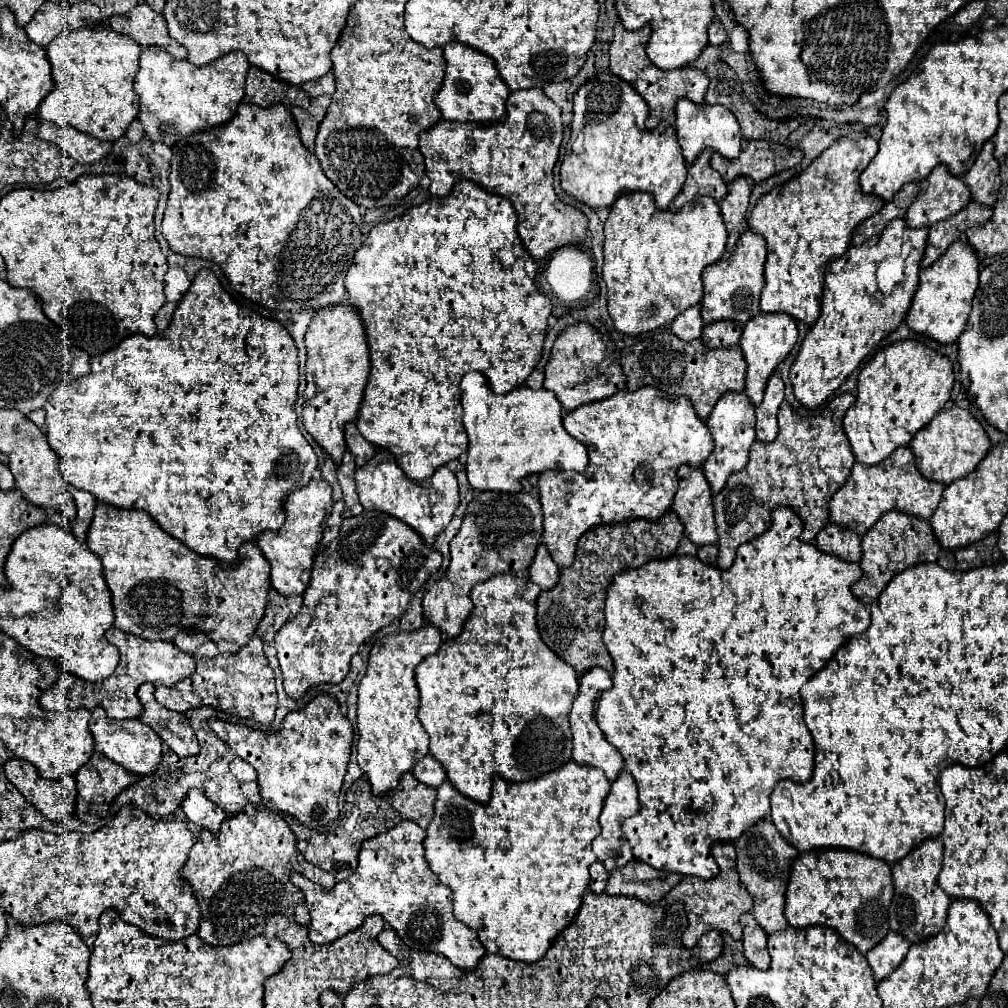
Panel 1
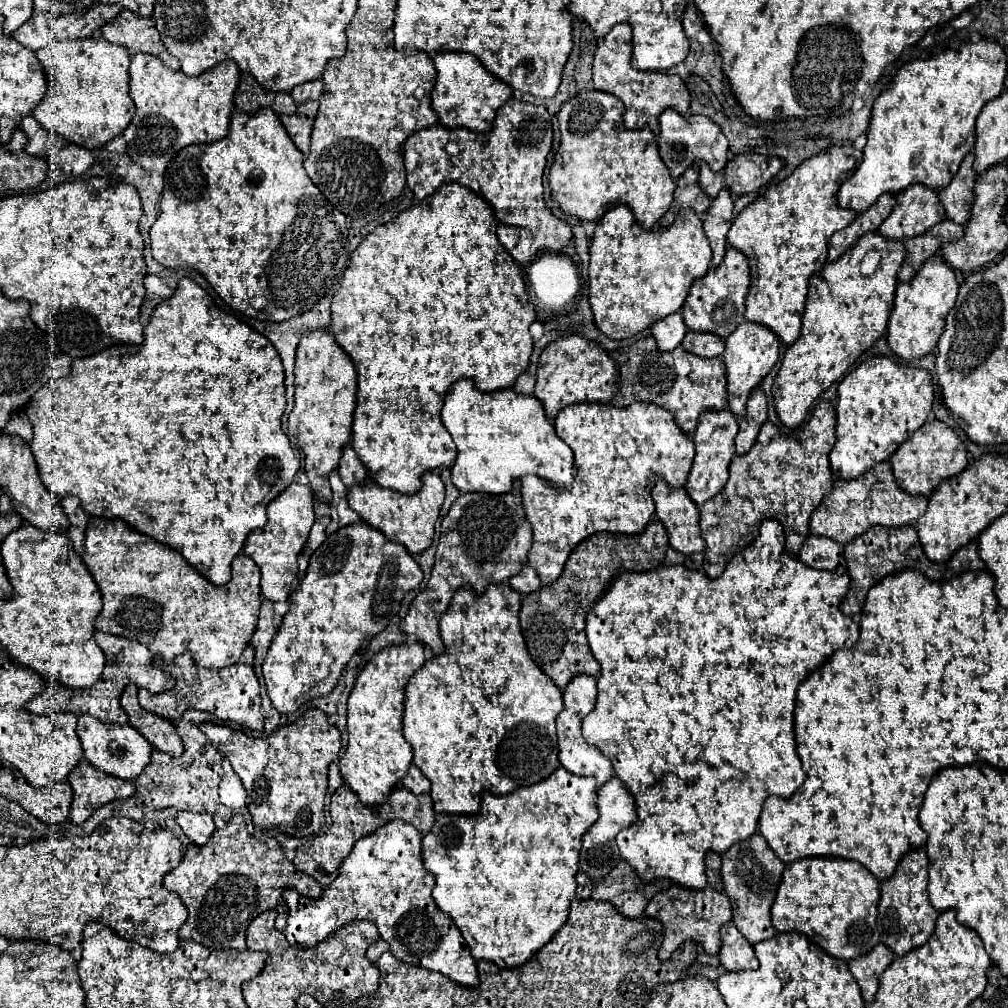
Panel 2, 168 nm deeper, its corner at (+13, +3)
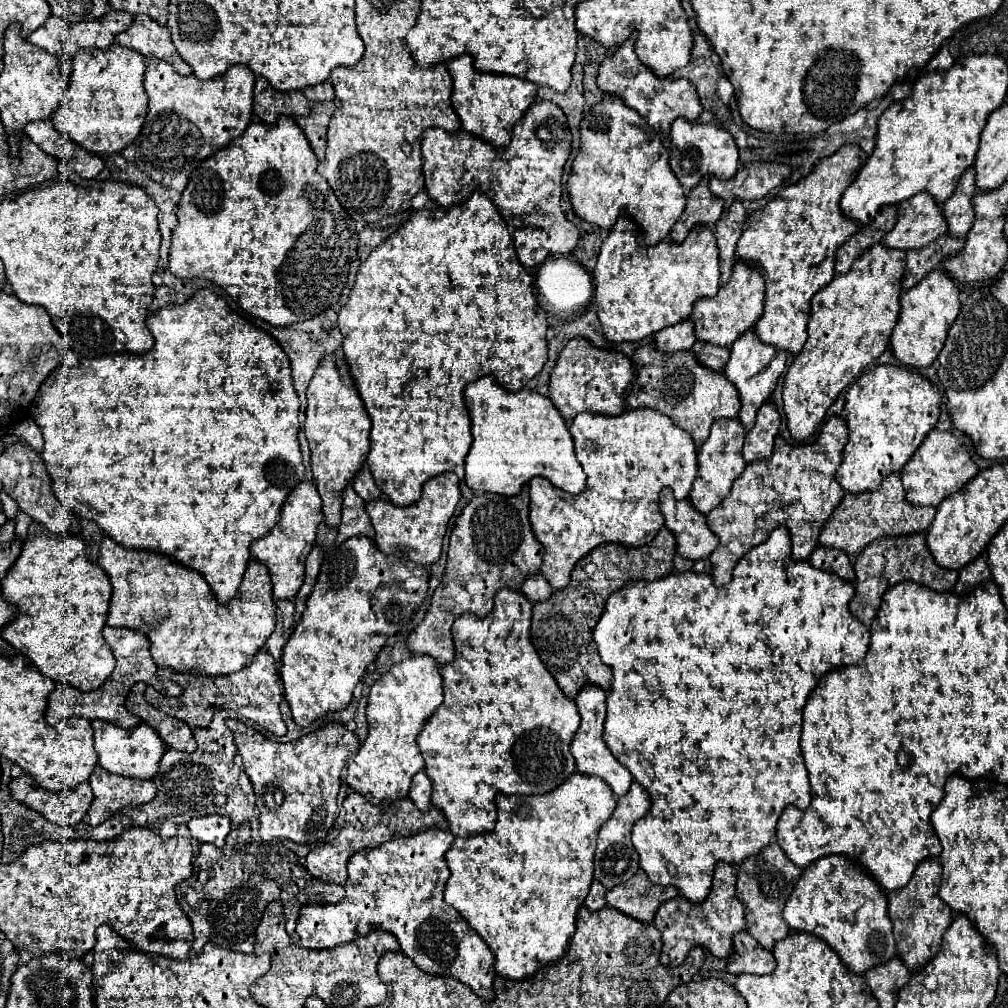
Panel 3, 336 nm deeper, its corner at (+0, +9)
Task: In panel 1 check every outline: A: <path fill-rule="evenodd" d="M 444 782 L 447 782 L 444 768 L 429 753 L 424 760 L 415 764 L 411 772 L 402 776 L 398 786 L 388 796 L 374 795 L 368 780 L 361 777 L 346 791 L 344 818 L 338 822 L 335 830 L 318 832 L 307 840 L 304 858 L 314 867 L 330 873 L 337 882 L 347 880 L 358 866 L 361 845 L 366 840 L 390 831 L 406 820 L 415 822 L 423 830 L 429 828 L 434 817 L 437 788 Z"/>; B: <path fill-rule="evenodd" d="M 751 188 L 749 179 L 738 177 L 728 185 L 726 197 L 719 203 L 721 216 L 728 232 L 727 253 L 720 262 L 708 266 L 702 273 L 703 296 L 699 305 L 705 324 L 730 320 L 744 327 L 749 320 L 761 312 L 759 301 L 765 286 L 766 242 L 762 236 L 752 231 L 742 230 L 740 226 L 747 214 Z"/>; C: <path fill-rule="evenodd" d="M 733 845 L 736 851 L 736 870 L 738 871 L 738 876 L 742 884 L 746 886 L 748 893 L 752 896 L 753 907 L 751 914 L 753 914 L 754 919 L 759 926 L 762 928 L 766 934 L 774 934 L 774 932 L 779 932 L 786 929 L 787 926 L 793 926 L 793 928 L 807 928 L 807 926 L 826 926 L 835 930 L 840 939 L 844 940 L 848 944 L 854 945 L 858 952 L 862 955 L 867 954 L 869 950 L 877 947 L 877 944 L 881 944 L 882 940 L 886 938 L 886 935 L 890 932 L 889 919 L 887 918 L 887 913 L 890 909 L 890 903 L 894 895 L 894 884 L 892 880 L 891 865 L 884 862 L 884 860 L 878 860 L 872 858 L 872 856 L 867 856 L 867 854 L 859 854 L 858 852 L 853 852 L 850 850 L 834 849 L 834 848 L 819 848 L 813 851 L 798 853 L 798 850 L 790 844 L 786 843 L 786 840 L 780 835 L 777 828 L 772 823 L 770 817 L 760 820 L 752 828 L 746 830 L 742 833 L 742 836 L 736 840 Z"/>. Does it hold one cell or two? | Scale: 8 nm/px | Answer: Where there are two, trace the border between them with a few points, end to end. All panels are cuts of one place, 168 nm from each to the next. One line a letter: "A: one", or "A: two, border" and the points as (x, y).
A: two, border (412, 771), (411, 773), (419, 781), (436, 789)
B: two, border (742, 230), (733, 252), (726, 255)
C: two, border (799, 853), (791, 863), (789, 880), (784, 896), (783, 914), (789, 925)

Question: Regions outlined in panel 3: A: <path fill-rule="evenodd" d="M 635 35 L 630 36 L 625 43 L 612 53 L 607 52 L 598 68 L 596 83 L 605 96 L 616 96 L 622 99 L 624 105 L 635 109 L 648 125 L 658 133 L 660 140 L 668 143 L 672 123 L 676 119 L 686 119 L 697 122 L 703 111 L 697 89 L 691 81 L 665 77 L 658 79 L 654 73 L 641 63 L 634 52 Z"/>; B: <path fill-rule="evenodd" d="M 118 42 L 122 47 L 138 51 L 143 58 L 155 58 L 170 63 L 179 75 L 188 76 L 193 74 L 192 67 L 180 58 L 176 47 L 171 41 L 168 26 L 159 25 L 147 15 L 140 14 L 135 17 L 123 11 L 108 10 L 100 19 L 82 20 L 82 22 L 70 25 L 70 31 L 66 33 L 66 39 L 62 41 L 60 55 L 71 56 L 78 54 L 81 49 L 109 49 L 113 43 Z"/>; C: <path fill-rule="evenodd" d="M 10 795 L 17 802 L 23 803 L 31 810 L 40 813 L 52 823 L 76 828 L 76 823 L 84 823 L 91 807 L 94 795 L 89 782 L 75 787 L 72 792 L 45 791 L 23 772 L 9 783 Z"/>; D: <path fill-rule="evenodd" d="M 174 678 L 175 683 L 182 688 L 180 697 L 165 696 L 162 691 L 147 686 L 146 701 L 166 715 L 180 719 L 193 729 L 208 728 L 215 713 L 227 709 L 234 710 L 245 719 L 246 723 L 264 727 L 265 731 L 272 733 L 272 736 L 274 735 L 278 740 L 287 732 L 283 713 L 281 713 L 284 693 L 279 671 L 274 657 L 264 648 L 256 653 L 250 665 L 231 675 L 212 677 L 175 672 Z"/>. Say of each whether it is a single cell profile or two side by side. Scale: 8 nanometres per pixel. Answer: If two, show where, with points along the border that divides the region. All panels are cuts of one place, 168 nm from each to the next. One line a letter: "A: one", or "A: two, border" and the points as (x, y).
A: one
B: two, border (136, 17), (125, 30), (114, 38), (115, 41)
C: one
D: one

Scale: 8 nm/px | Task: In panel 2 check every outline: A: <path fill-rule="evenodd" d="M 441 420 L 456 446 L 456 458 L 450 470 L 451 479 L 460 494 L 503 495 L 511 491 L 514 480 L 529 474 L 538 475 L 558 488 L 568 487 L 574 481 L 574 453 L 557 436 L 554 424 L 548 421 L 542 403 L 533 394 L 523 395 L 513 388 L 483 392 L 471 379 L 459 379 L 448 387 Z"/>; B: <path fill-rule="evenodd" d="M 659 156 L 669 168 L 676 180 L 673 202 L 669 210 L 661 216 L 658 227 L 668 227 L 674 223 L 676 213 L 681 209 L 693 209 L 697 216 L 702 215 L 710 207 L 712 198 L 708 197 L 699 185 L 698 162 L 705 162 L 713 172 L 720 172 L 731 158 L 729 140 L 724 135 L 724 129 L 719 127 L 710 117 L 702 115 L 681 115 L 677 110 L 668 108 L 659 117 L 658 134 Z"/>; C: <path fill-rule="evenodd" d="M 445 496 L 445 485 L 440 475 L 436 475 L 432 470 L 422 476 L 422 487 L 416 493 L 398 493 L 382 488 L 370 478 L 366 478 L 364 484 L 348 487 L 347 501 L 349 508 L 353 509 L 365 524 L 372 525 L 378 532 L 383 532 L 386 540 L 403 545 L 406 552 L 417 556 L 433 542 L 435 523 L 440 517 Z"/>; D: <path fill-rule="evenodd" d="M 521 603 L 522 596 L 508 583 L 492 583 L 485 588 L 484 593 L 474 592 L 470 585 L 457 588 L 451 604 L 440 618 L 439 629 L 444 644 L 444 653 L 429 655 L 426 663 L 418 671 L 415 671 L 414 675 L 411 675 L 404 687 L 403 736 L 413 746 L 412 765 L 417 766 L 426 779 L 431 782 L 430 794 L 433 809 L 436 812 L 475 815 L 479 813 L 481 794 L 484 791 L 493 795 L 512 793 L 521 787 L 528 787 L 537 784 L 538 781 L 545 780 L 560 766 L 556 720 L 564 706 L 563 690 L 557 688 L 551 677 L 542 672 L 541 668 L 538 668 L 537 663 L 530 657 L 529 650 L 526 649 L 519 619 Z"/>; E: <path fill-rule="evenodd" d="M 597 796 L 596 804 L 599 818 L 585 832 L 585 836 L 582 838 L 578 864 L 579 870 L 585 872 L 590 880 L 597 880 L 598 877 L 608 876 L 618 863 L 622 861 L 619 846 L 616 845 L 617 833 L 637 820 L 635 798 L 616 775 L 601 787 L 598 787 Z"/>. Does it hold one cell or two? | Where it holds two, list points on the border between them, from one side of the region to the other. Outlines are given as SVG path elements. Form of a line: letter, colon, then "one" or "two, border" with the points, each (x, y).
A: one
B: two, border (696, 163), (694, 162), (676, 180)
C: one
D: one
E: one

